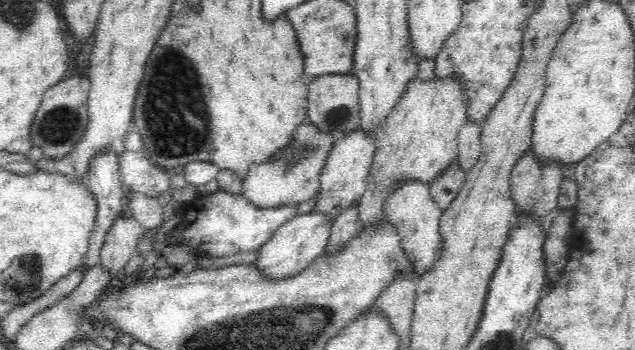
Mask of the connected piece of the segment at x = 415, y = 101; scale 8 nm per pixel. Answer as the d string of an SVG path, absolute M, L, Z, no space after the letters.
M434 76L426 82L417 77L406 82L398 102L377 130L377 146L365 193L360 198L360 225L382 220L381 204L385 193L400 179L418 179L428 183L442 172L458 154L458 129L468 117L468 93L459 76Z

